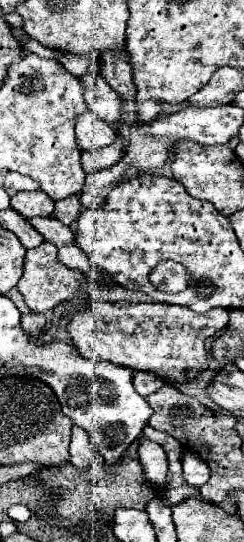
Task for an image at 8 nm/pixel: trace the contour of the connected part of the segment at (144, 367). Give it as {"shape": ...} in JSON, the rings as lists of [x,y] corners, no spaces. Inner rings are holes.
{"shape":[[[96,285],[90,295],[82,297],[82,303],[90,303],[90,299],[94,303],[84,311],[76,311],[68,325],[68,333],[80,355],[93,361],[106,359],[120,367],[132,367],[132,371],[154,373],[174,383],[188,383],[208,369],[204,341],[228,325],[226,309],[194,313],[188,307],[166,303],[140,303],[130,305],[130,309],[114,309],[112,303],[102,299],[104,291],[104,285]]]}

